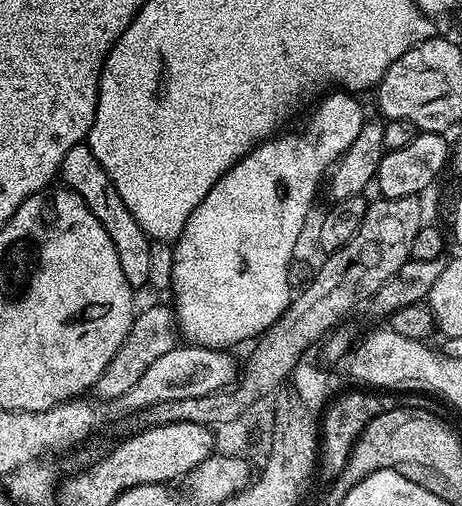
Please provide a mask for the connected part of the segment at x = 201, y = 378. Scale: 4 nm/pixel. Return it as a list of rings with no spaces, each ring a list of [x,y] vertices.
[[[178,345],[161,358],[153,362],[134,385],[136,393],[164,393],[156,397],[158,402],[169,402],[173,399],[202,398],[229,388],[237,380],[238,369],[232,362],[231,352],[223,349],[203,349],[200,346]]]

